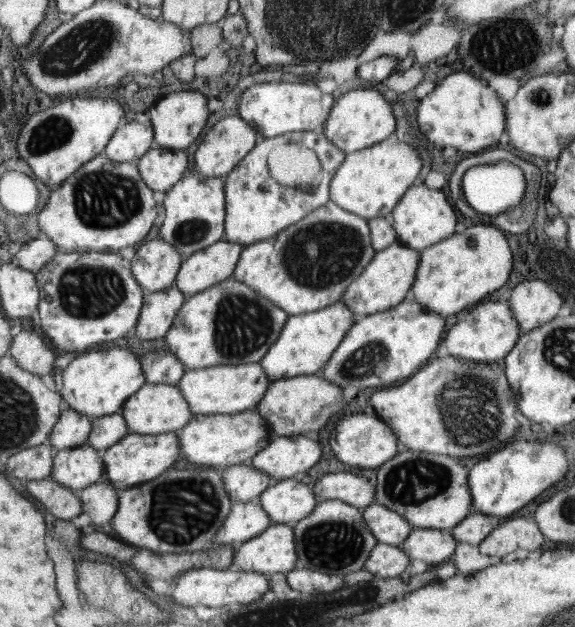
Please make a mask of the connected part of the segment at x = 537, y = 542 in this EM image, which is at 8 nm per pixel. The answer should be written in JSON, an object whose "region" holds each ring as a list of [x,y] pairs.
{"region":[[[519,517],[499,523],[478,547],[482,554],[503,558],[517,549],[535,551],[543,542],[544,535],[538,523],[533,519]]]}

